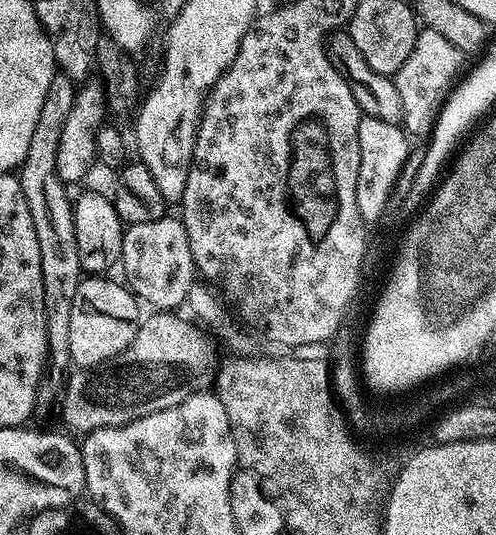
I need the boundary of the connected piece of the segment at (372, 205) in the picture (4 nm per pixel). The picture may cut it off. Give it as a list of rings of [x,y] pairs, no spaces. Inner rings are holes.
[[[363,116],[357,126],[357,142],[361,146],[361,167],[357,169],[357,210],[364,222],[372,222],[392,203],[391,191],[407,164],[409,137],[399,124]]]

